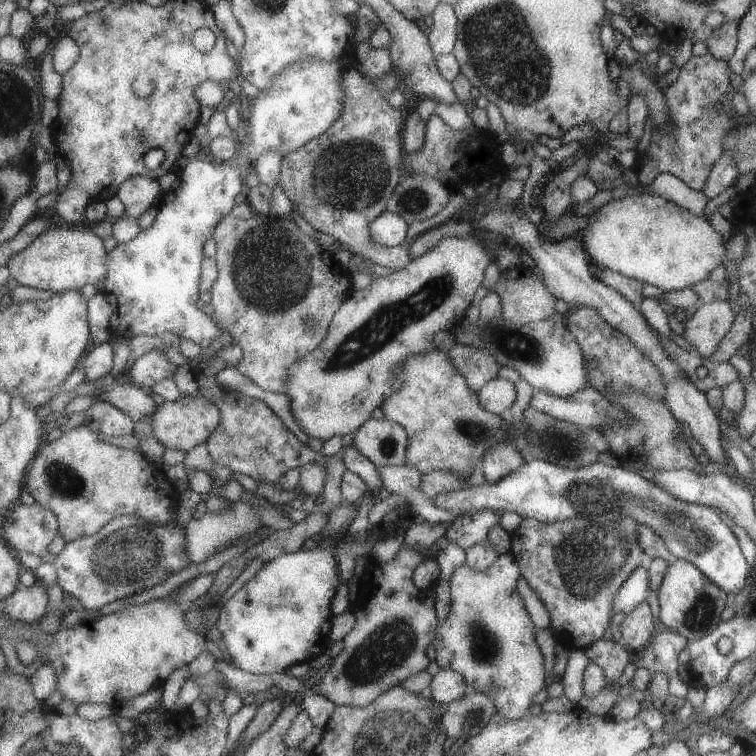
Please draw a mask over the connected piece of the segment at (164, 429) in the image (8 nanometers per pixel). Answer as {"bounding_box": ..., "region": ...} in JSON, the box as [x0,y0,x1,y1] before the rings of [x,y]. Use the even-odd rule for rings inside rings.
{"bounding_box":[152,392,223,453],"region":[[[200,392],[185,394],[176,401],[165,401],[158,406],[158,412],[152,417],[152,430],[160,444],[167,450],[178,450],[186,453],[194,448],[207,444],[223,424],[223,413],[218,405],[210,401]]]}

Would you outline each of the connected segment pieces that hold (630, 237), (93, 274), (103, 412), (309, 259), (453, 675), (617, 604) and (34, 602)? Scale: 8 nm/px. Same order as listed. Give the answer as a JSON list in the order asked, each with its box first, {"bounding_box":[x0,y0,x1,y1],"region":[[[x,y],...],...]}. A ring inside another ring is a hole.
[{"bounding_box":[581,194,727,292],"region":[[[650,194],[627,195],[621,199],[612,199],[598,207],[586,217],[581,238],[584,252],[595,268],[612,272],[650,284],[665,292],[691,289],[700,280],[706,280],[714,268],[719,268],[727,256],[726,235],[712,228],[704,214],[694,216],[692,212],[665,201],[660,196]]]},{"bounding_box":[8,224,109,293],"region":[[[54,224],[54,228],[42,234],[34,244],[14,254],[8,262],[8,268],[20,285],[60,293],[81,290],[88,284],[98,287],[98,284],[108,277],[109,256],[104,240],[90,228],[69,224],[61,227]]]},{"bounding_box":[86,401,136,436],"region":[[[106,401],[92,405],[87,411],[87,420],[86,424],[102,435],[128,436],[136,430],[136,421],[132,417]]]},{"bounding_box":[212,214,354,393],"region":[[[230,214],[220,222],[215,233],[218,242],[220,277],[212,288],[214,318],[229,331],[235,344],[244,350],[244,359],[235,368],[264,391],[284,393],[288,390],[288,376],[304,354],[315,352],[327,340],[332,324],[340,310],[352,298],[354,274],[330,252],[308,236],[289,216],[258,214],[242,219]]]},{"bounding_box":[429,669,473,706],"region":[[[441,669],[432,678],[429,690],[431,699],[440,706],[446,706],[464,694],[473,692],[472,688],[465,684],[465,679],[458,673],[449,669]]]},{"bounding_box":[612,555,653,614],"region":[[[647,555],[643,556],[643,563],[640,568],[636,568],[631,576],[624,582],[620,591],[616,594],[612,602],[612,614],[623,612],[628,614],[638,604],[647,601],[650,578],[648,578],[648,566],[653,559]]]},{"bounding_box":[4,582,50,624],"region":[[[39,582],[28,588],[20,588],[16,594],[6,599],[4,612],[12,619],[32,624],[47,615],[50,602],[49,588]]]}]

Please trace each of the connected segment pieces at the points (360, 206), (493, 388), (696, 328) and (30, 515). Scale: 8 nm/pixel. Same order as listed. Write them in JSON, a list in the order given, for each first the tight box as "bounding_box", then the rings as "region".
[{"bounding_box":[280,68,412,273],"region":[[[354,68],[348,71],[343,80],[343,89],[348,94],[348,108],[342,119],[322,137],[312,140],[304,148],[292,152],[284,160],[280,183],[287,197],[292,201],[293,212],[304,218],[318,231],[329,233],[340,247],[350,249],[354,254],[363,254],[372,266],[384,269],[390,273],[404,270],[412,258],[410,248],[401,243],[394,247],[371,244],[371,234],[368,234],[368,222],[375,222],[386,210],[386,202],[390,199],[392,190],[400,182],[400,164],[402,164],[402,150],[400,150],[400,130],[406,125],[406,102],[399,99],[399,105],[390,106],[390,99],[380,96],[376,88],[362,77]]]},{"bounding_box":[476,377,516,416],"region":[[[497,377],[480,388],[476,396],[478,396],[480,406],[486,412],[494,416],[503,416],[509,413],[510,408],[516,402],[515,384]]]},{"bounding_box":[683,299,736,360],"region":[[[728,299],[705,303],[694,312],[690,320],[683,319],[683,338],[705,360],[716,352],[716,348],[732,328],[734,320],[736,315]]]},{"bounding_box":[1,502,61,558],"region":[[[19,502],[14,506],[13,513],[6,519],[1,533],[15,551],[25,550],[45,558],[49,546],[61,534],[59,516],[38,502],[33,505]]]}]

